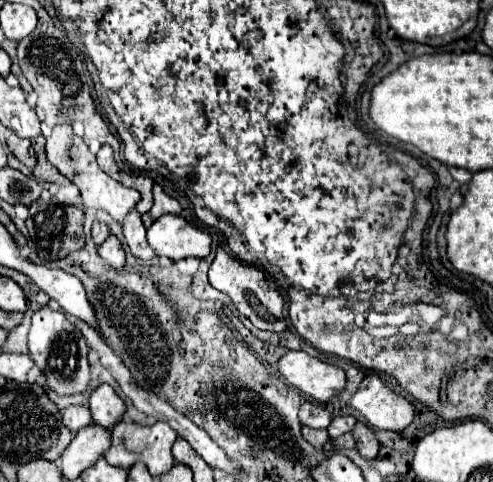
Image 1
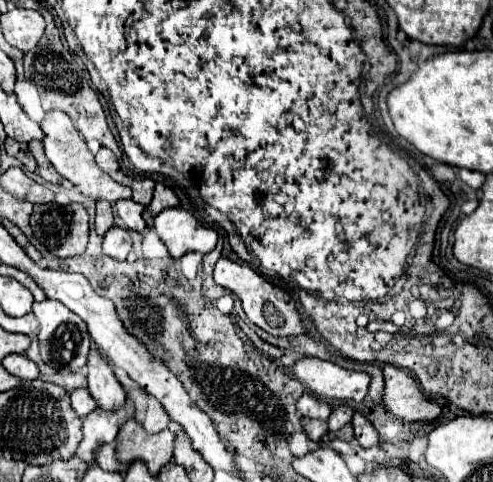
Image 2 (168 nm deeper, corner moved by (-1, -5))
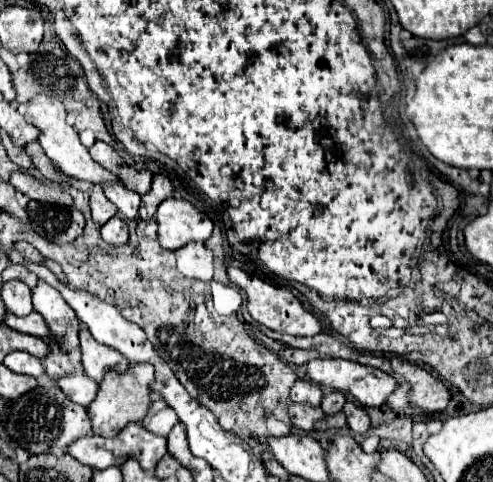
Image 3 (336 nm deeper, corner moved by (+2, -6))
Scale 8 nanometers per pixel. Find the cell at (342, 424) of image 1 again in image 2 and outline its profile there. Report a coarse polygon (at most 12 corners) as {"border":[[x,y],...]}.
{"border":[[337,405],[329,415],[329,431],[341,429],[353,417],[349,405]]}

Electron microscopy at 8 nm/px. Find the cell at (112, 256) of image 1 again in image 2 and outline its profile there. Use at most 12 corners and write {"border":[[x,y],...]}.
{"border":[[113,225],[103,237],[103,253],[123,261],[131,235]]}

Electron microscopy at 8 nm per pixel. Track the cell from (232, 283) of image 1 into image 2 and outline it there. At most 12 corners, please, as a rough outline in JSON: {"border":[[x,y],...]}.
{"border":[[219,259],[215,283],[271,335],[307,333],[291,295],[249,265]]}

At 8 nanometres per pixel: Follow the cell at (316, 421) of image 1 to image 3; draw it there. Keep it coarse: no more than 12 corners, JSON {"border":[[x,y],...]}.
{"border":[[296,380],[290,400],[320,406],[322,390],[316,384]]}

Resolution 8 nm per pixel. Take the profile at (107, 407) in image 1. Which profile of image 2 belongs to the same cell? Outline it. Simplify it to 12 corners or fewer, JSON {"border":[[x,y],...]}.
{"border":[[89,351],[89,393],[113,411],[125,403],[125,389],[107,357]]}

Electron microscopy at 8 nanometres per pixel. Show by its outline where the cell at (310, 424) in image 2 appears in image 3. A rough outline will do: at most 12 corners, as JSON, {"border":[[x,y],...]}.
{"border":[[290,404],[292,424],[306,434],[326,418],[322,408]]}

